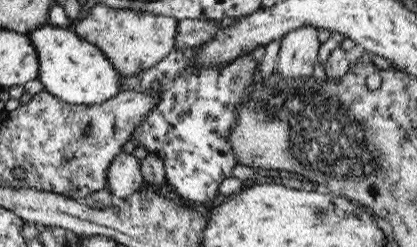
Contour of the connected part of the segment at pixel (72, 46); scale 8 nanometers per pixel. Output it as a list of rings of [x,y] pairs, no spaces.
[[[47,23],[29,31],[40,57],[40,77],[44,90],[61,101],[73,105],[95,105],[107,102],[121,92],[123,78],[116,66],[96,47],[81,39],[73,29],[59,28]]]

